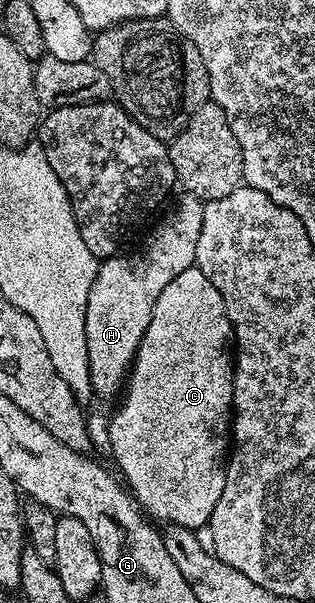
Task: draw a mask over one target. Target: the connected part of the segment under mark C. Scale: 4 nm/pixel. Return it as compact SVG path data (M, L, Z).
M191 267L180 271L160 291L160 299L152 307L148 331L140 339L124 392L117 402L118 410L110 421L110 453L122 472L121 480L134 501L155 522L166 521L195 531L201 525L209 525L216 502L224 492L233 403L232 330L228 311L208 275Z

